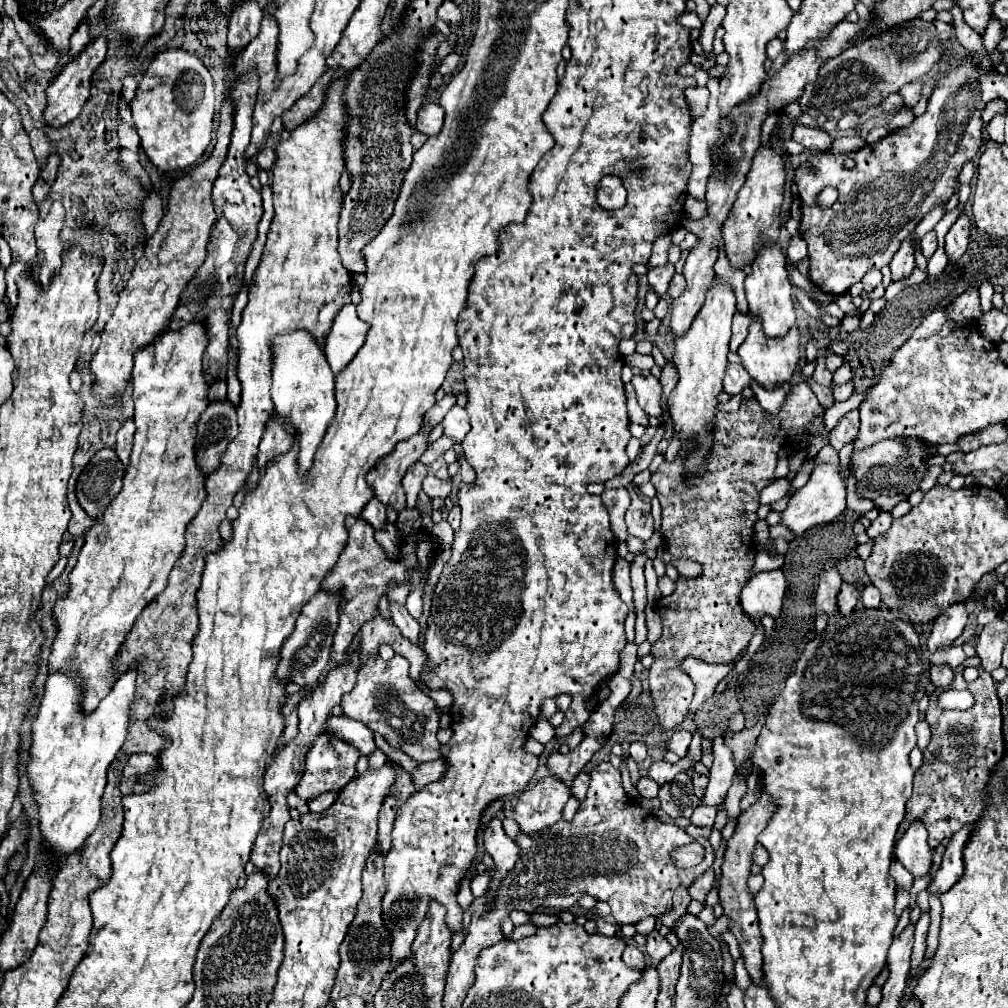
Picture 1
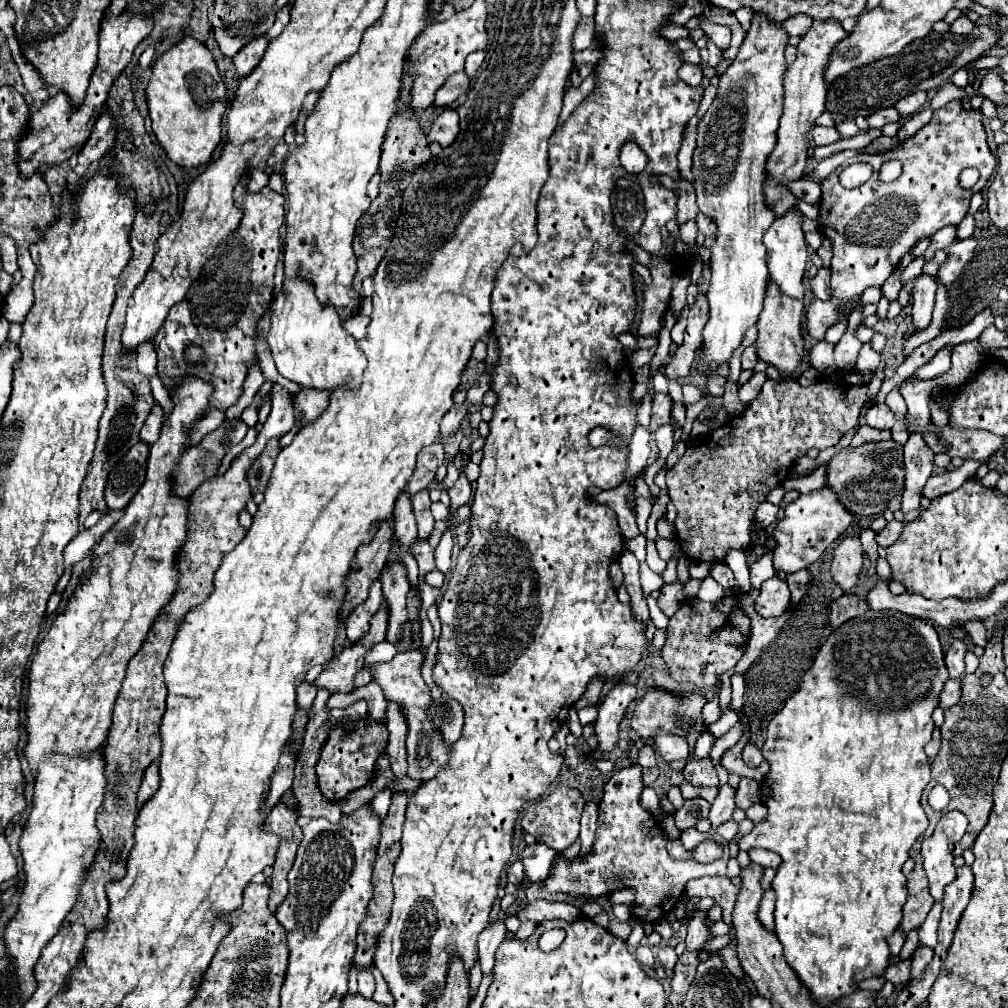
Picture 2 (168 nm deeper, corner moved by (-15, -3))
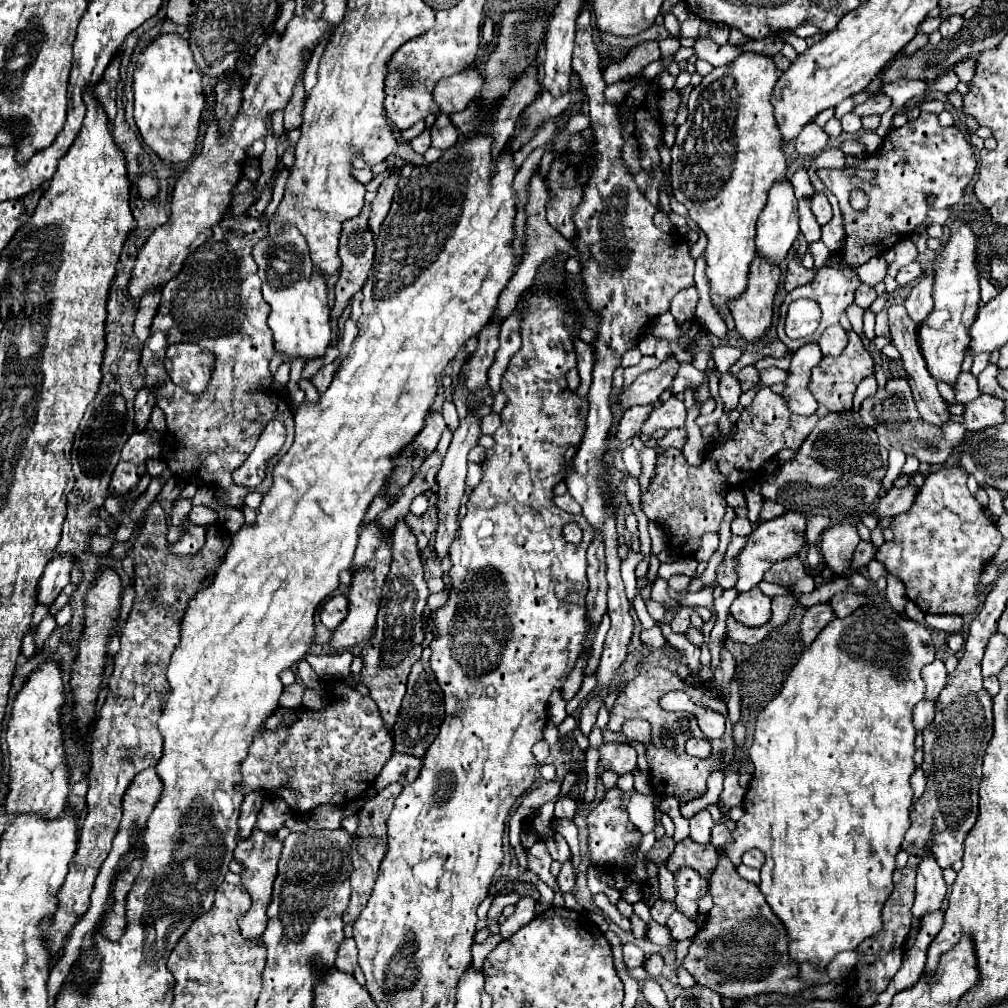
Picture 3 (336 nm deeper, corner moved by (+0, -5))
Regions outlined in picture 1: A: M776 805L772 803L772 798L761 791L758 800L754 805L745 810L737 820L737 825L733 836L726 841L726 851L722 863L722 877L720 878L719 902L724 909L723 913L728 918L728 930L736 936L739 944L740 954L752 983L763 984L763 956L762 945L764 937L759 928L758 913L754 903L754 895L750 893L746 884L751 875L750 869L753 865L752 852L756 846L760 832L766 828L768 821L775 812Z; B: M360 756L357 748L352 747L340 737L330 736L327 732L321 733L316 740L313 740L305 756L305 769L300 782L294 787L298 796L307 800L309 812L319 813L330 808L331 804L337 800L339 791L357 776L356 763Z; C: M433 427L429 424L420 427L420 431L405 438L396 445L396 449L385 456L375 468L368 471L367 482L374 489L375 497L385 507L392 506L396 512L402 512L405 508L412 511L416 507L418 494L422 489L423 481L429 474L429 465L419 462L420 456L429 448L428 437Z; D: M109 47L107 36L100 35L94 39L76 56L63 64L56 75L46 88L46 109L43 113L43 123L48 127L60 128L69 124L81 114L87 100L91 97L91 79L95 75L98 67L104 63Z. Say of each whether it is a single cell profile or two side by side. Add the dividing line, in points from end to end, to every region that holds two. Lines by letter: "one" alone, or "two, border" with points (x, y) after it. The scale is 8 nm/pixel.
A: one
B: two, border (338, 792), (327, 791), (307, 801)
C: two, border (418, 461), (405, 472), (400, 481), (407, 507)
D: one

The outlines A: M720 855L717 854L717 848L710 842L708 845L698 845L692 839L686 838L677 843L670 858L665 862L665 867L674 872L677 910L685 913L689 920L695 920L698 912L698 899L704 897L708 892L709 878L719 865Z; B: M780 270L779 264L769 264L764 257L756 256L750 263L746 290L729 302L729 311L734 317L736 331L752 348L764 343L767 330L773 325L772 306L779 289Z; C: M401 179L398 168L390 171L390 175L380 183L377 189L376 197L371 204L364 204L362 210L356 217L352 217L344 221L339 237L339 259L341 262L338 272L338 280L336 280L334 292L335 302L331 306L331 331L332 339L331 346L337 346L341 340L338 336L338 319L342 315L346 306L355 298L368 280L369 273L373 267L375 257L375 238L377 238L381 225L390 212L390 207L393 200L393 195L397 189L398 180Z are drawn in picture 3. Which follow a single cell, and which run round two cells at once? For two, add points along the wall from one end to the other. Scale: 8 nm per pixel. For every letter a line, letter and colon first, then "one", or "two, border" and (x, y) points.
A: two, border (674, 872), (680, 867), (690, 867), (708, 879)
B: one
C: two, border (371, 204), (367, 226), (374, 238)

